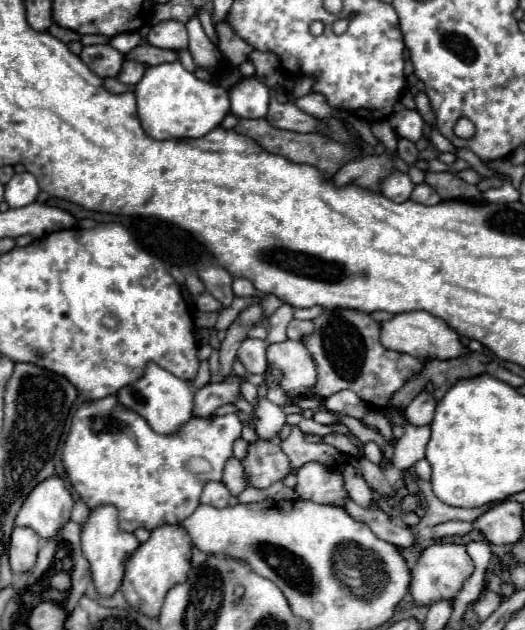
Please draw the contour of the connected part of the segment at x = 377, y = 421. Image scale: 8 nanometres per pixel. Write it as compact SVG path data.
M371 410L361 418L361 422L376 427L386 441L396 442L396 439L393 436L391 424L382 414Z

